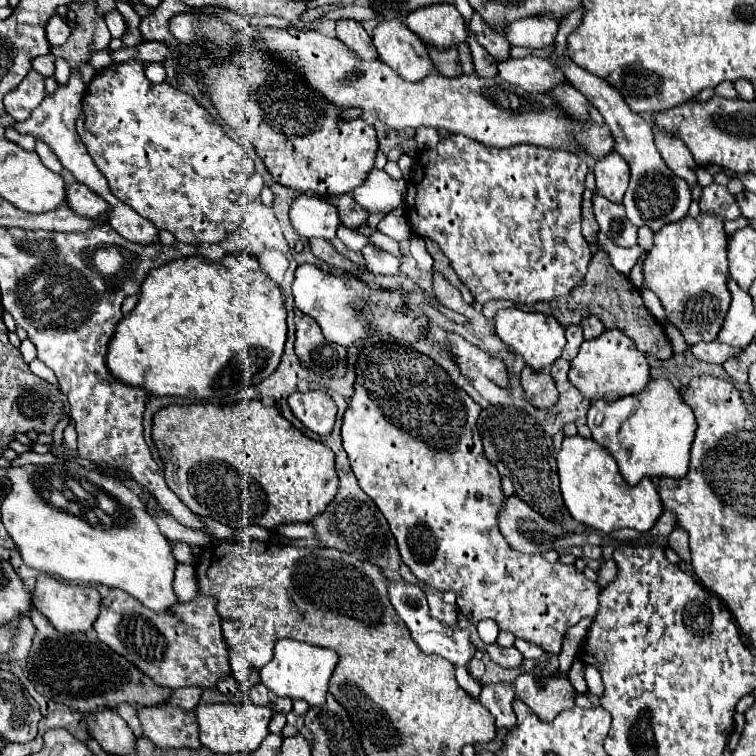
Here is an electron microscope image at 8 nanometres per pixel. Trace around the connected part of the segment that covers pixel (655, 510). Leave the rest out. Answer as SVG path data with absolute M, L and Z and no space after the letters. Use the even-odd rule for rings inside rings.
M566 436L556 458L564 504L570 510L572 518L582 522L584 526L606 534L616 528L634 528L638 532L646 532L656 524L656 520L664 512L662 500L650 478L644 478L636 486L628 486L620 476L614 458L608 454L606 448L602 448L594 440L582 436Z

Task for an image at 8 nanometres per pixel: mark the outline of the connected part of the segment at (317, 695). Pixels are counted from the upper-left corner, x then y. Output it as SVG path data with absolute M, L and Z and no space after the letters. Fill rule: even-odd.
M280 638L274 644L274 658L260 670L260 682L268 686L276 696L302 698L310 706L320 706L328 694L328 680L338 664L338 654L330 648L312 646L292 638Z

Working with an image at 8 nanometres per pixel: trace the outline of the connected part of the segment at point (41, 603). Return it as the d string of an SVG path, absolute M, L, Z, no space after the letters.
M40 576L34 590L34 606L40 614L44 614L60 632L86 632L92 628L98 612L100 612L100 592L94 586L60 582L52 576Z

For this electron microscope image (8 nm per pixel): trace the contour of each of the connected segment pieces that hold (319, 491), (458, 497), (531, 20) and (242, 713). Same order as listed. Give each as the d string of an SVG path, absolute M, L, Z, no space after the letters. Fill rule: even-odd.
M246 400L232 406L214 406L210 402L166 406L152 420L152 440L164 460L164 478L172 492L198 516L212 518L230 528L258 524L272 530L278 524L312 520L336 496L338 480L332 450L296 430L276 406L264 406L260 400Z
M372 344L362 350L356 368L354 396L342 424L342 442L360 488L386 516L400 556L418 580L442 592L456 592L456 604L472 624L492 618L500 630L530 640L544 652L558 654L566 630L598 612L600 588L574 566L550 564L540 554L516 552L498 528L498 512L506 498L502 484L464 482L470 464L476 464L482 452L480 444L474 446L472 436L480 412L482 408L428 356L400 344Z
M538 14L512 22L506 28L506 38L512 46L544 48L554 42L556 32L558 32L558 20L548 14Z
M252 702L244 704L198 704L196 720L200 728L200 742L212 752L254 752L262 740L270 734L268 722L272 710L268 706L256 706Z

